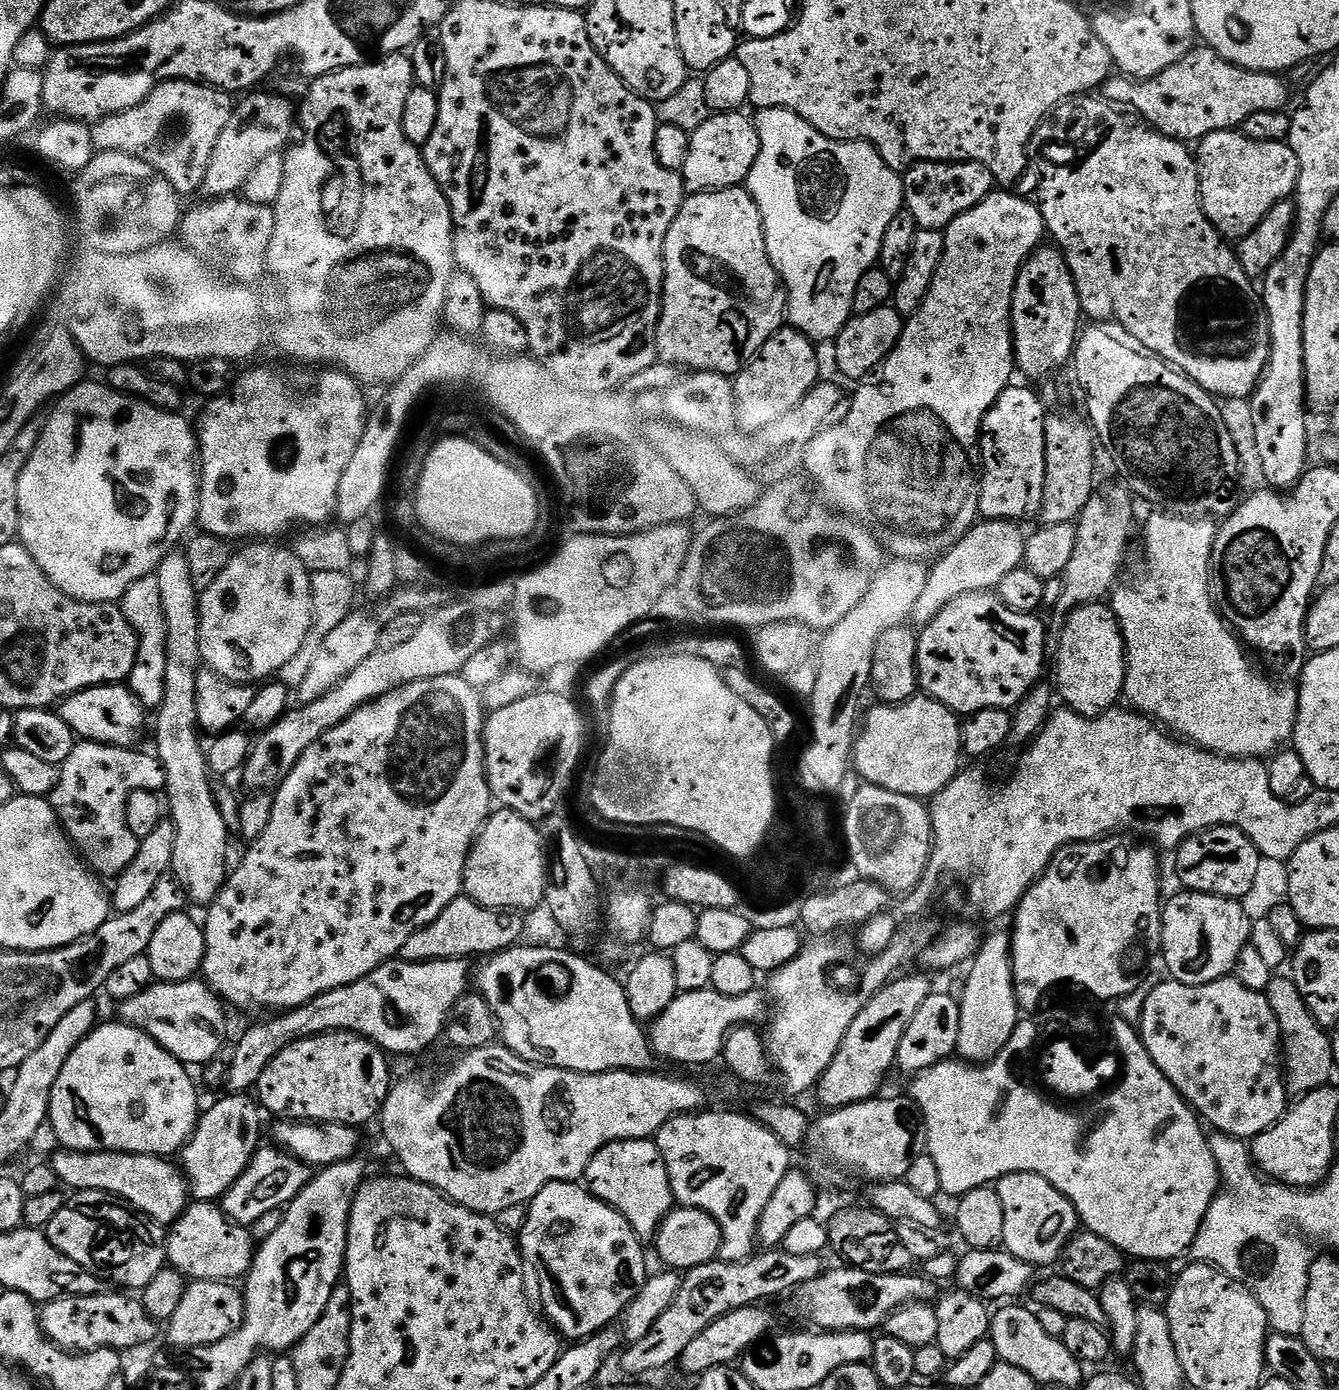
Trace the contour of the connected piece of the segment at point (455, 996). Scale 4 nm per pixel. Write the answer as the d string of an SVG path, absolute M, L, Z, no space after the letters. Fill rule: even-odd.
M403 958L387 960L378 970L366 974L366 978L358 978L358 982L350 982L346 986L338 986L329 992L318 994L310 1002L297 1008L281 1011L273 1020L264 1020L244 1032L244 1037L234 1044L234 1062L228 1071L226 1088L232 1094L248 1094L255 1089L258 1078L266 1066L288 1044L305 1040L311 1036L321 1036L323 1032L357 1032L359 1036L374 1041L386 1054L396 1056L416 1056L424 1052L437 1039L444 1035L444 1025L448 1022L454 1006L461 998L469 995L470 972L468 976L467 959L427 960L426 962L410 962Z

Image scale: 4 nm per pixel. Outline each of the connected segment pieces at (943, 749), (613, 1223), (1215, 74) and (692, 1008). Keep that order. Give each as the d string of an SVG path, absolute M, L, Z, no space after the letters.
M913 698L905 704L884 704L879 707L865 720L863 717L862 727L854 744L854 768L859 772L861 781L885 788L894 794L917 798L931 798L938 794L938 790L942 790L942 786L951 782L962 768L961 721L957 713L931 698Z
M576 1182L548 1184L532 1201L530 1201L527 1205L527 1210L528 1217L522 1226L522 1230L518 1233L518 1247L521 1261L523 1261L527 1267L528 1264L532 1267L532 1272L536 1275L537 1282L540 1283L541 1305L539 1304L539 1307L542 1309L544 1319L547 1320L548 1323L552 1325L553 1329L568 1342L585 1340L586 1337L593 1336L596 1332L600 1332L604 1328L609 1327L613 1322L619 1321L621 1317L623 1317L624 1310L628 1307L628 1303L638 1294L638 1290L650 1275L648 1260L644 1257L645 1245L636 1237L634 1230L626 1222L626 1218L622 1218L622 1214L618 1214L618 1210L614 1210L606 1202L594 1198L587 1187L581 1186Z
M1196 46L1181 60L1174 62L1174 66L1162 70L1162 74L1152 80L1130 80L1127 76L1113 75L1104 81L1102 96L1113 105L1131 110L1145 124L1164 136L1181 142L1199 142L1215 132L1239 129L1246 122L1246 118L1250 118L1250 114L1258 114L1258 110L1285 111L1289 106L1288 84L1284 79L1283 75L1274 72L1251 72L1240 68L1223 60L1212 48Z
M711 987L704 988L700 992L680 992L679 995L677 995L676 1000L674 1002L670 1002L670 1006L666 1010L662 1010L660 1017L651 1021L650 1043L653 1053L655 1053L655 1055L659 1057L661 1061L673 1060L673 1062L676 1064L712 1064L715 1062L715 1060L719 1061L724 1051L724 1042L728 1037L728 1033L737 1026L755 1025L757 1023L755 1020L758 1019L760 1015L762 1015L761 1017L765 1015L766 1000L763 995L760 997L758 993L759 991L753 990L751 992L747 992L746 994L742 994L741 996L727 996L726 994L718 994L717 992L712 991Z

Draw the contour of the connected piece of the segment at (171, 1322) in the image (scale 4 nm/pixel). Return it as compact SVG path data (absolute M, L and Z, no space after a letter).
M198 1280L189 1283L174 1314L166 1321L166 1336L173 1349L201 1348L236 1332L244 1321L244 1298L235 1283L222 1280Z

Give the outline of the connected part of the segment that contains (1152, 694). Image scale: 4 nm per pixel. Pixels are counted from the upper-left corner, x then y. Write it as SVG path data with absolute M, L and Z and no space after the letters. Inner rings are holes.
M1155 515L1149 518L1144 528L1144 556L1148 559L1148 573L1141 578L1140 584L1133 588L1121 587L1110 596L1110 607L1120 623L1124 655L1128 661L1124 675L1127 703L1135 711L1155 718L1177 737L1208 752L1217 752L1229 758L1271 757L1292 740L1300 701L1297 689L1283 688L1272 680L1263 680L1256 673L1239 635L1216 607L1212 543L1216 540L1217 525L1208 518Z

